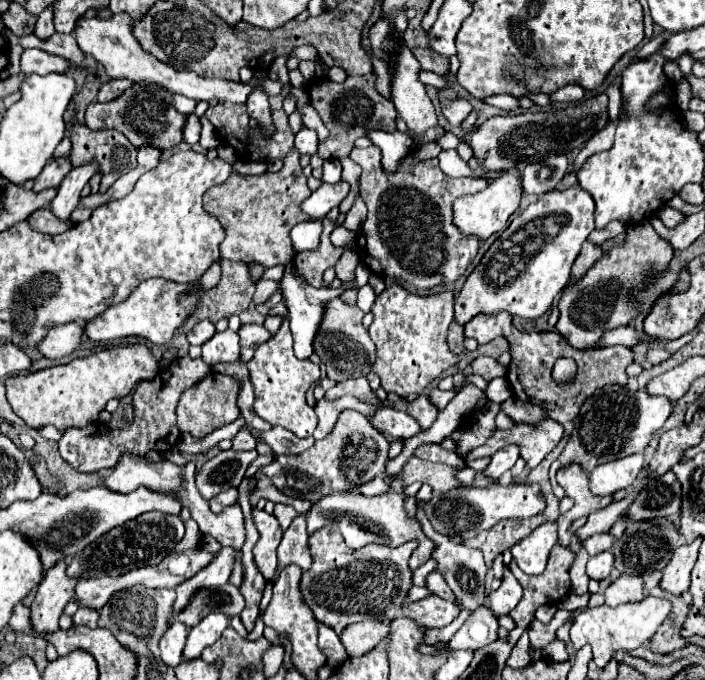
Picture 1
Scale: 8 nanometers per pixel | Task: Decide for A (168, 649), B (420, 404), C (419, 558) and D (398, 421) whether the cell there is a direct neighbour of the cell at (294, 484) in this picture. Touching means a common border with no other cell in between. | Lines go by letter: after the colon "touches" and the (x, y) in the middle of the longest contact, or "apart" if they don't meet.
A: apart
B: apart
C: touches (335, 491)
D: touches (374, 427)

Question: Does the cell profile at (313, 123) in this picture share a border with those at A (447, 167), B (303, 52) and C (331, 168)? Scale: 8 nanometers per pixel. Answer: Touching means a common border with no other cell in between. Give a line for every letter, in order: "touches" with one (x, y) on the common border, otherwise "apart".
A: apart
B: apart
C: apart

